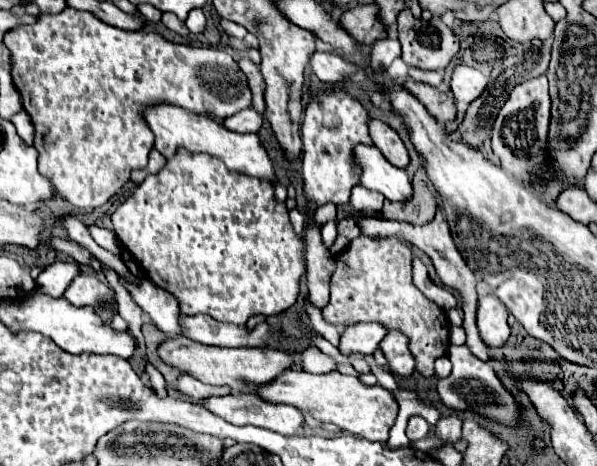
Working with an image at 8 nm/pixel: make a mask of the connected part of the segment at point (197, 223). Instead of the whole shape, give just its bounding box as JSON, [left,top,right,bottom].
[112,150,306,324]

